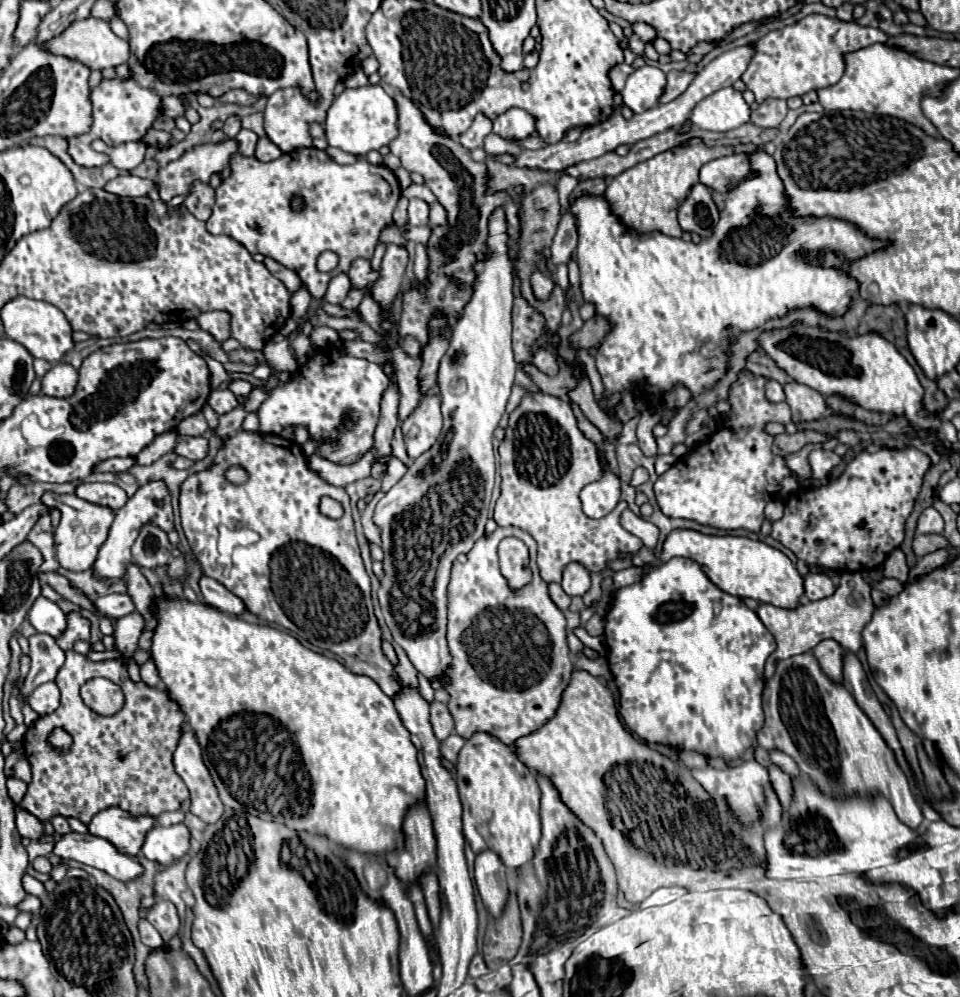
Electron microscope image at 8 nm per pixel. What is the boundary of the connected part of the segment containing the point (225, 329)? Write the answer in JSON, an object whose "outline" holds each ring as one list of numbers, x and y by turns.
{"outline":[[209,311,209,313,201,313,197,317,197,325,207,331,209,335,213,335,219,343,229,339,229,315,225,315,225,311]]}

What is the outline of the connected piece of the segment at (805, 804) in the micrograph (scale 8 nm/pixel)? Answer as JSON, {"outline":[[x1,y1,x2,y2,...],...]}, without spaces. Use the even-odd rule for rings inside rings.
{"outline":[[799,773,793,777,793,803,787,811,789,825,765,831,769,879,815,879,843,873,863,873,897,861,897,849,917,837,905,827,883,795,833,799,823,795,813,781]]}

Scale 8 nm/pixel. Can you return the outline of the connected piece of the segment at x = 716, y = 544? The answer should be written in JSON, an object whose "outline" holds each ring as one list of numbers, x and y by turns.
{"outline":[[673,531,661,553,661,561,667,561,671,557,689,557,697,561,705,575,725,593,735,597,749,597,761,603,769,603,781,609,795,609,801,605,801,597,805,595,803,577,799,575,793,561,781,553,779,549,773,549,765,545,763,541,749,539,749,537,733,537,733,535,703,535,697,531]]}

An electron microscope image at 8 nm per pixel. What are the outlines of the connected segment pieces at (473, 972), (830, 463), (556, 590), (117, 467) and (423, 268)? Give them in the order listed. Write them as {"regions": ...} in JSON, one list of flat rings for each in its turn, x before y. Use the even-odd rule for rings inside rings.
{"regions":[[[477,953,477,955,471,959,469,975,471,975,473,979,477,979,477,977,485,975,485,971,489,971,489,969,487,969,487,965,485,965,485,961,483,961,483,955,481,955,481,953]],[[815,449,809,455,809,463,813,469,813,477,815,479,823,479,827,477,827,473,841,461,841,457,837,457,833,451,829,449]],[[551,583,551,585,549,585,549,595,551,595,553,603,555,603,561,611,567,611,567,609,569,609,569,605,571,605,571,597,561,589,561,585]],[[115,457,115,459,107,459,105,463,101,463,101,467,97,467,97,471,111,471,111,473,125,473,135,465,133,457]],[[417,245,417,255,415,255,415,281,417,283,425,283,425,277,429,275,429,257,427,257,427,249,425,245]]]}

